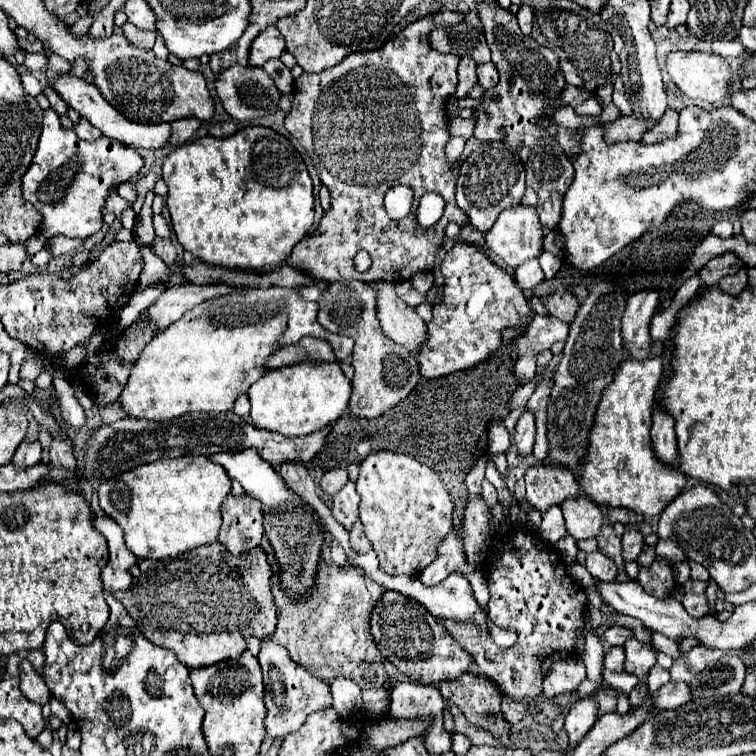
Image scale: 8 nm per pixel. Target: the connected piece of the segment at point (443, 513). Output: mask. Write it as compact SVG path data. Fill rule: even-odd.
M373 452L359 464L357 492L361 494L359 518L365 526L365 534L373 544L373 550L381 562L381 568L387 574L415 574L415 570L423 570L435 560L435 548L443 542L451 528L451 512L453 498L447 492L445 484L439 480L439 474L417 462L407 454L393 452Z

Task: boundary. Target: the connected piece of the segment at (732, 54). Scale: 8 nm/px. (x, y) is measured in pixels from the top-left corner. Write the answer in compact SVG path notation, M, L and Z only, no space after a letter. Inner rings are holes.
M715 40L711 44L713 54L719 54L723 58L749 58L749 54L745 54L745 48L741 44L741 40Z

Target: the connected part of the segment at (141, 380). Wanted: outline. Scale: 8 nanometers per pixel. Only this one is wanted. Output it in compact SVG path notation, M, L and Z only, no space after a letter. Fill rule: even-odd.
M281 286L251 288L243 294L237 292L225 294L207 300L203 304L197 304L191 312L183 314L183 318L179 318L175 324L171 324L163 332L157 332L153 340L145 346L145 350L131 368L129 382L123 386L123 392L119 394L117 400L117 404L121 404L119 410L125 412L129 418L145 418L153 422L173 420L189 412L227 412L233 408L235 398L247 394L249 386L265 374L267 356L281 346L299 342L303 336L315 336L327 340L333 346L337 360L345 360L353 350L353 340L327 332L317 322L317 310L319 310L317 302L303 300L297 288L281 288Z

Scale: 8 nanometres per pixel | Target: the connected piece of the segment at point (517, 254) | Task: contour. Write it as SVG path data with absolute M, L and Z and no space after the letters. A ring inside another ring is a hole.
M523 204L505 208L487 232L485 242L511 268L537 258L543 252L543 226L537 210Z

